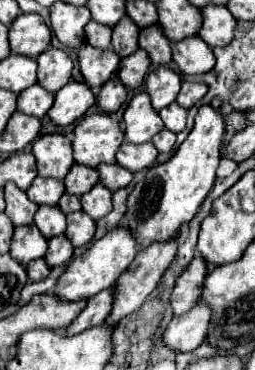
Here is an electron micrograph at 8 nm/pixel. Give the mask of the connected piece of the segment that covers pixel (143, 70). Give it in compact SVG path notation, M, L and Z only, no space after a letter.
M137 50L135 54L121 58L117 78L127 86L127 88L139 88L143 84L143 78L151 66L151 60L145 50Z

